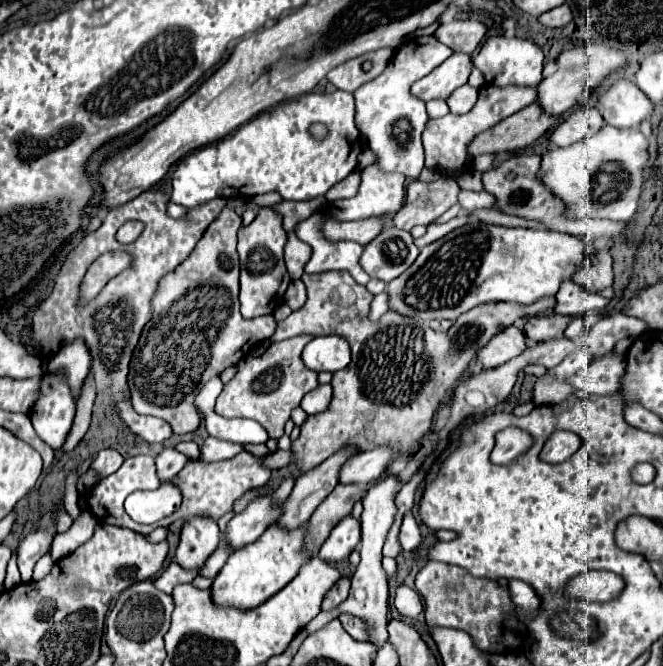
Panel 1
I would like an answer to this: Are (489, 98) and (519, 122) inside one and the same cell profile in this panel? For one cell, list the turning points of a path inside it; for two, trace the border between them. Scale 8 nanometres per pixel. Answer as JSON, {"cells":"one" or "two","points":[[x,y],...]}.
{"cells":"two","points":[[475,138],[484,133],[484,131],[492,130],[494,125],[510,118],[514,113],[525,109],[528,105],[538,100]]}

